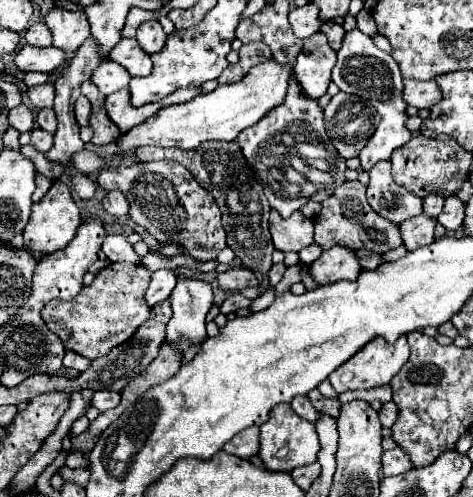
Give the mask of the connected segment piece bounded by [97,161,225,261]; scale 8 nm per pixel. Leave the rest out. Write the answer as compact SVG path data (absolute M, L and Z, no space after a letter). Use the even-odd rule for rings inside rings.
M157 161L103 169L97 183L105 191L121 189L131 203L129 215L133 221L149 231L159 243L165 243L167 239L179 241L185 251L199 261L211 261L221 249L225 249L225 229L221 225L221 211L217 203L181 163Z

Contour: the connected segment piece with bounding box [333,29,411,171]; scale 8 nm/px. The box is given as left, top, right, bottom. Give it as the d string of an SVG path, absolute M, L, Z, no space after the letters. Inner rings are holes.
M359 29L345 33L343 47L337 51L337 65L333 67L333 83L343 93L355 93L359 97L363 95L381 115L381 123L377 125L375 135L371 135L371 139L367 141L367 145L359 153L361 167L365 171L369 171L377 161L391 159L391 153L395 149L403 147L411 139L411 133L405 125L409 117L405 113L405 109L407 109L405 99L401 97L403 77L399 73L399 65L387 51L377 49L375 43L371 41L371 37L363 35Z

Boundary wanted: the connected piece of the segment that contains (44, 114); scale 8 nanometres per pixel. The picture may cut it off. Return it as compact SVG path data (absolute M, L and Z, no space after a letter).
M41 109L37 115L37 125L49 133L55 133L57 129L57 119L55 119L55 111L53 109Z

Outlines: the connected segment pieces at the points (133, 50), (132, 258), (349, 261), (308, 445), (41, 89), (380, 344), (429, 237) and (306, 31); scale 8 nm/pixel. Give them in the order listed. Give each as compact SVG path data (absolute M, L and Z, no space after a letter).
M121 39L109 57L115 63L123 65L133 77L147 77L153 69L151 57L137 45L137 39Z
M107 235L103 243L103 253L111 263L139 263L141 257L133 251L131 243L123 235Z
M335 245L333 249L325 249L317 261L309 267L313 279L321 285L335 281L355 281L361 273L361 263L357 261L355 249L345 249L345 245Z
M287 403L273 407L269 421L261 425L259 457L265 463L265 467L269 471L291 471L295 467L313 463L317 459L317 451L319 451L319 439L315 433L315 425L311 421L305 421L303 417L297 417L297 413L293 413L291 405Z
M37 85L29 87L29 99L35 107L53 107L53 97L55 97L55 87L53 85Z
M401 335L395 345L389 345L383 337L375 337L373 341L369 341L369 345L365 345L365 349L361 349L361 353L355 353L345 365L341 365L339 369L335 369L329 375L329 381L331 381L331 385L333 385L333 389L337 393L387 385L397 375L397 371L401 369L401 365L405 365L407 359L409 359L407 335Z
M423 213L417 217L409 217L409 221L403 221L401 227L401 237L403 245L413 251L417 247L429 245L433 241L433 229L437 225L435 217L425 217Z
M307 3L303 7L295 7L291 13L289 13L289 23L295 31L295 35L299 39L307 39L311 37L313 33L321 31L321 25L323 25L323 19L319 17L317 13L317 7L313 3Z

